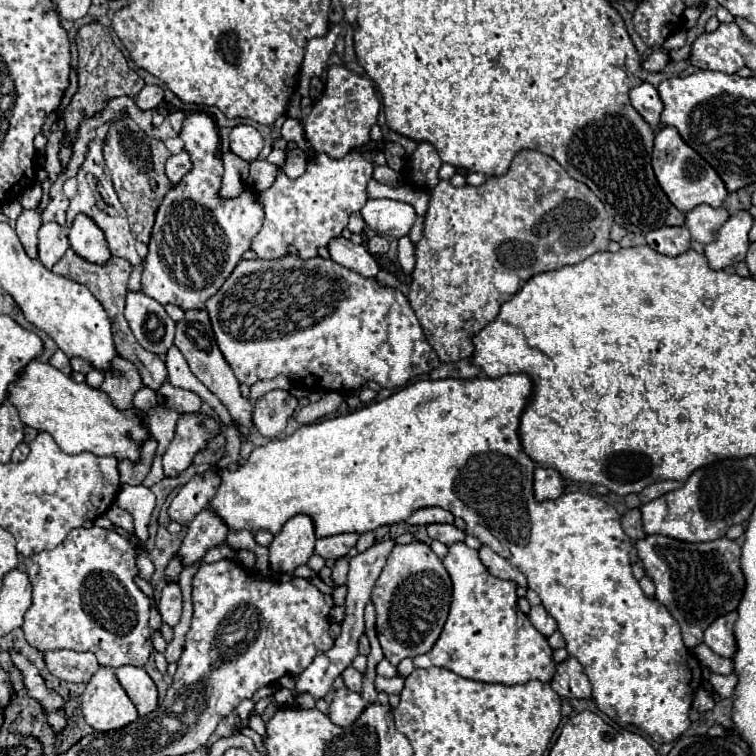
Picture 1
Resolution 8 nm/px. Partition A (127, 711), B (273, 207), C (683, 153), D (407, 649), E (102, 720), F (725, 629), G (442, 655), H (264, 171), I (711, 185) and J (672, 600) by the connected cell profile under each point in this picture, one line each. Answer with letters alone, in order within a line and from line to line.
A E
B
C I
D
F
G
H
J

